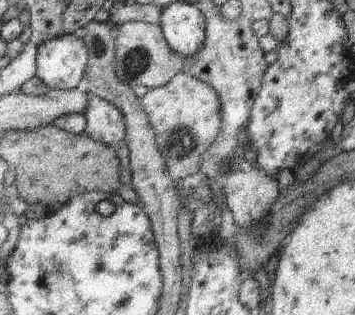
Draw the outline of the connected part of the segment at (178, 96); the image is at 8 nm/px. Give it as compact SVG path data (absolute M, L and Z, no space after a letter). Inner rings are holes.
M182 72L168 85L150 88L142 97L142 107L156 133L160 153L174 180L190 177L201 171L200 159L216 143L222 131L222 103L220 97L208 83L193 74Z

